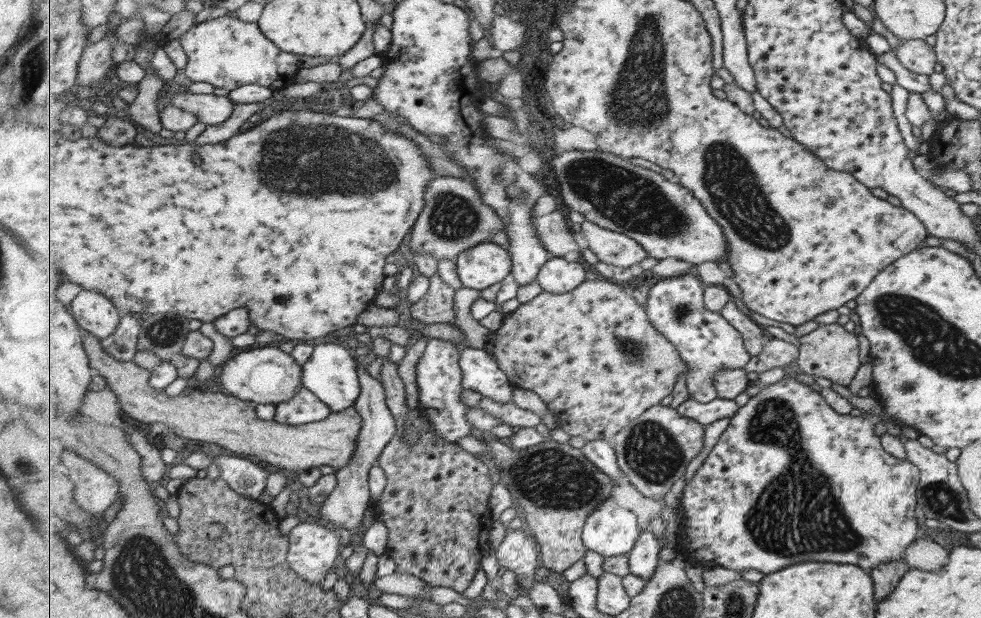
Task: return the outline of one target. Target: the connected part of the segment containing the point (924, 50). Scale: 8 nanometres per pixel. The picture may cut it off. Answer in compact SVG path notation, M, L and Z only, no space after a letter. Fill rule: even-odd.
M902 40L903 43L897 45L896 59L909 72L915 74L931 74L933 64L936 62L934 50L921 40Z

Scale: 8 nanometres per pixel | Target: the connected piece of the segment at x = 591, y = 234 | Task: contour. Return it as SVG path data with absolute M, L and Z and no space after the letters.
M590 220L582 223L581 232L588 241L588 248L598 257L599 261L627 268L643 262L650 256L638 240L621 232L603 228Z

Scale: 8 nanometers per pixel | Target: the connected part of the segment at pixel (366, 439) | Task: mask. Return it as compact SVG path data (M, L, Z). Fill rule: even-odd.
M358 364L357 369L362 392L358 403L355 403L354 406L363 418L363 429L361 429L361 435L359 435L358 440L358 452L354 454L354 458L352 458L352 462L348 466L341 470L335 470L334 475L337 480L337 486L329 495L327 501L320 505L318 509L318 513L325 517L327 523L334 523L335 526L346 528L347 530L355 530L359 526L363 526L367 504L369 504L371 496L370 470L378 462L383 449L397 434L398 419L395 418L393 410L389 407L385 385L381 380L377 381L377 377L374 378L371 373L369 374L372 367L363 368L361 364Z

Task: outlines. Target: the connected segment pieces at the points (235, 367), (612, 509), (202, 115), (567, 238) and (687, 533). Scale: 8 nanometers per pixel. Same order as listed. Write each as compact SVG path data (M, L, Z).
M276 344L255 345L247 352L232 356L223 366L220 381L226 393L253 404L274 404L289 402L291 397L303 387L303 368L297 364L296 357L279 350Z
M609 497L605 503L596 507L591 516L588 516L582 537L589 550L599 553L606 560L612 556L621 556L633 551L641 535L637 516L631 510L619 506L615 498Z
M188 91L172 95L171 104L195 113L200 122L209 126L219 126L232 117L236 103L229 96L210 94L192 94Z
M554 210L542 216L533 217L538 237L543 246L550 252L551 257L565 256L571 252L581 254L584 249L577 244L568 217L565 218L559 211Z
M794 378L781 379L760 390L759 395L751 396L749 402L737 411L737 416L730 420L730 425L682 492L681 504L685 521L682 523L675 551L685 554L691 563L702 568L721 566L737 572L749 568L762 572L765 576L794 564L806 562L852 564L862 569L871 569L888 560L904 559L906 548L916 539L917 524L913 508L916 504L918 468L912 462L899 460L882 449L880 438L874 434L874 427L877 422L883 420L883 416L867 414L863 417L863 415L853 417L849 414L835 413L834 409L823 401L821 394L809 390L807 384L801 384Z

